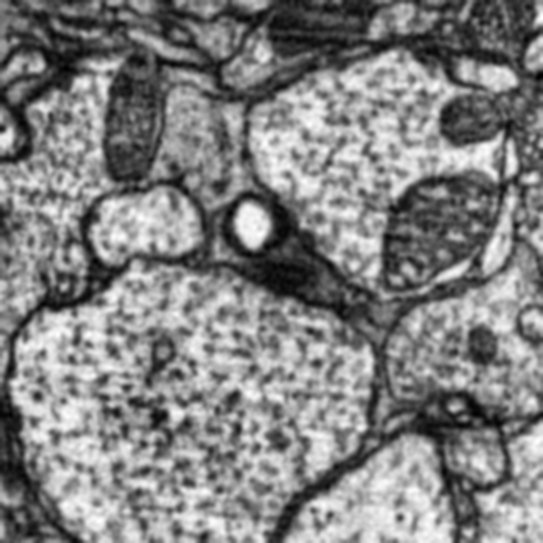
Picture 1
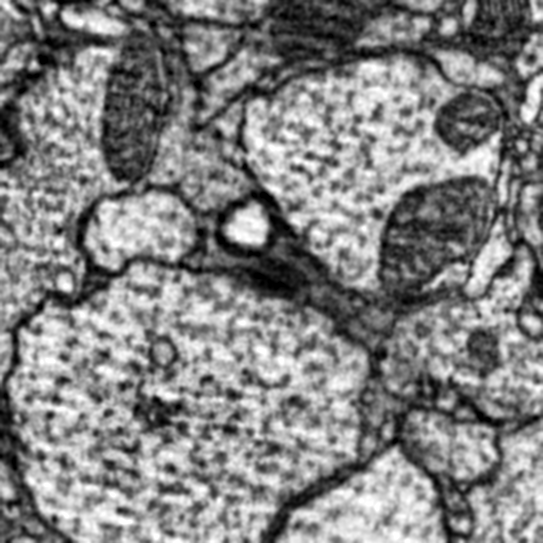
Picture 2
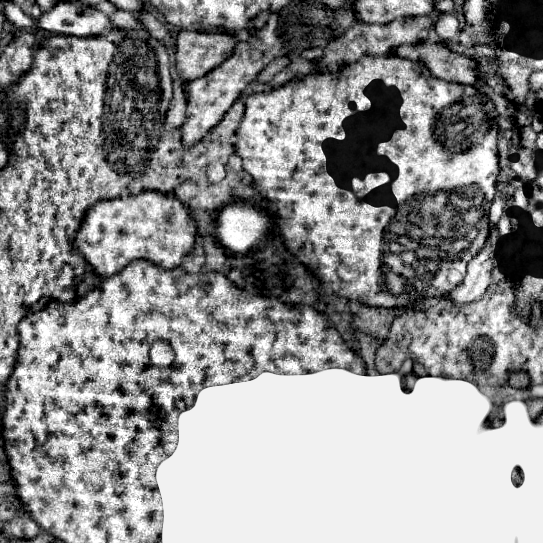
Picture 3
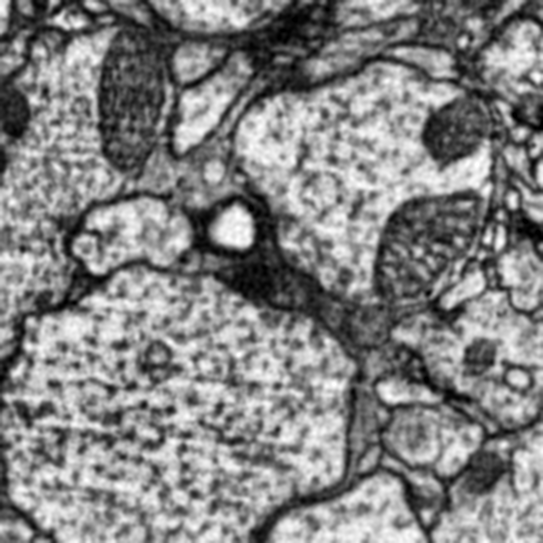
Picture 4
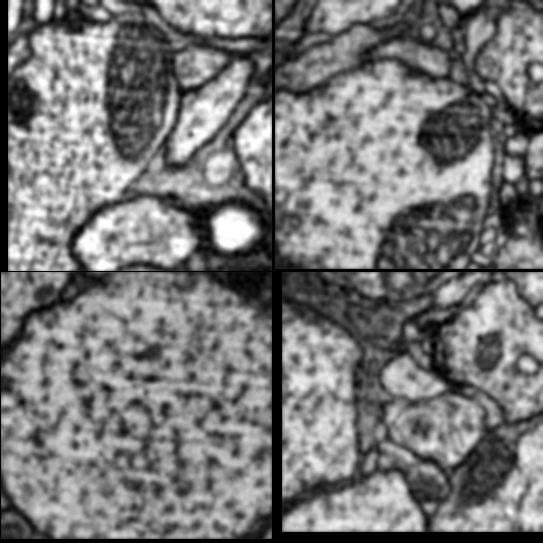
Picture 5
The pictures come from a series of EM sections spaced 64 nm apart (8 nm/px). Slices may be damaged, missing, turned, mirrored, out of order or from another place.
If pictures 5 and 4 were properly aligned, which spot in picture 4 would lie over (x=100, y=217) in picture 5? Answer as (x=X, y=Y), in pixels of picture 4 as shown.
(x=92, y=218)

